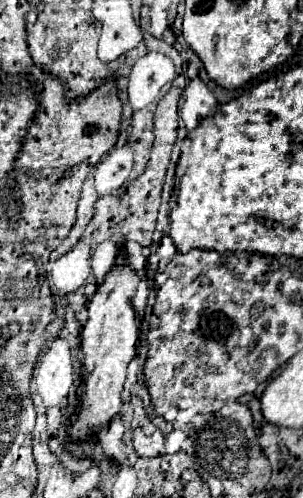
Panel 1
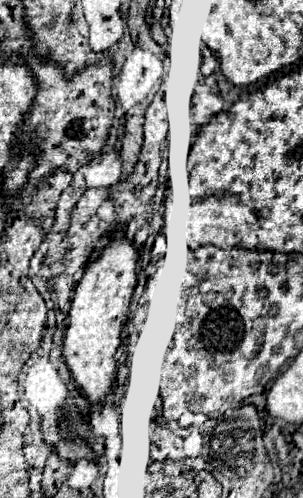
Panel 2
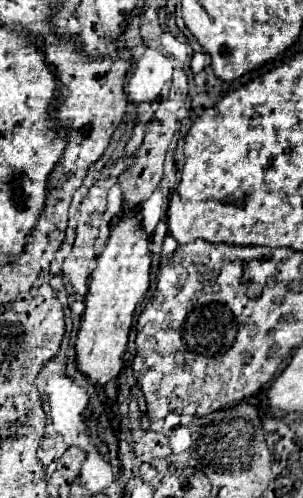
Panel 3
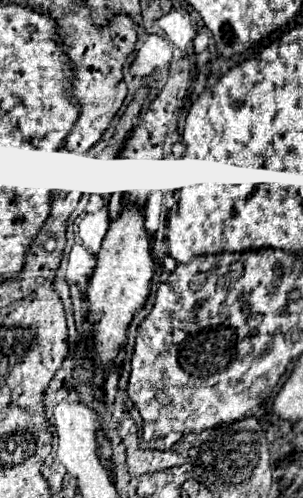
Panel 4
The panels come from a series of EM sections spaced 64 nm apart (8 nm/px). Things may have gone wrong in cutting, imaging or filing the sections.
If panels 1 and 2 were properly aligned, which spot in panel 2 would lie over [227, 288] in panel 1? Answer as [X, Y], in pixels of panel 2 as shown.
[235, 289]

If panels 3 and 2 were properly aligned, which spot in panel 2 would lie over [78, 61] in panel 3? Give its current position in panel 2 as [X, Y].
[67, 59]

